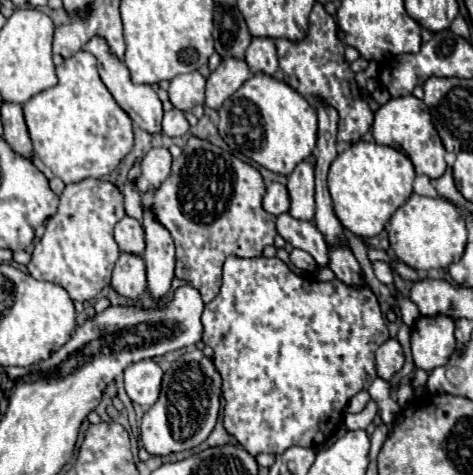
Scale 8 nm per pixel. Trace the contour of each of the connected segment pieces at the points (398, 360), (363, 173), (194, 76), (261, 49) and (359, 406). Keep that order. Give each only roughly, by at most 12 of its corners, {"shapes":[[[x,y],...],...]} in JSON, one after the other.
{"shapes":[[[398,340],[376,350],[378,376],[390,380],[404,366]],[[364,140],[336,156],[328,190],[338,220],[378,236],[410,198],[414,166]],[[180,74],[170,80],[174,108],[204,104],[204,76]],[[252,38],[246,64],[252,74],[278,70],[274,40]],[[358,392],[350,404],[348,412],[358,414],[370,402],[370,394]]]}

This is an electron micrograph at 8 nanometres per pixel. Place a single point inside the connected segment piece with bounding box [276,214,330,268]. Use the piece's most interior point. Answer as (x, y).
(304, 235)

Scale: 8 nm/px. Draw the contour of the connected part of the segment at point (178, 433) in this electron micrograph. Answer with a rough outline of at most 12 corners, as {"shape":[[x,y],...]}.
{"shape":[[202,350],[174,360],[142,416],[150,456],[202,444],[220,374]]}

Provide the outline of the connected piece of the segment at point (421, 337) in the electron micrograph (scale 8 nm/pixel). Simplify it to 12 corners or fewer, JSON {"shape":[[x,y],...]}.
{"shape":[[420,316],[410,346],[430,374],[456,350],[450,316]]}

